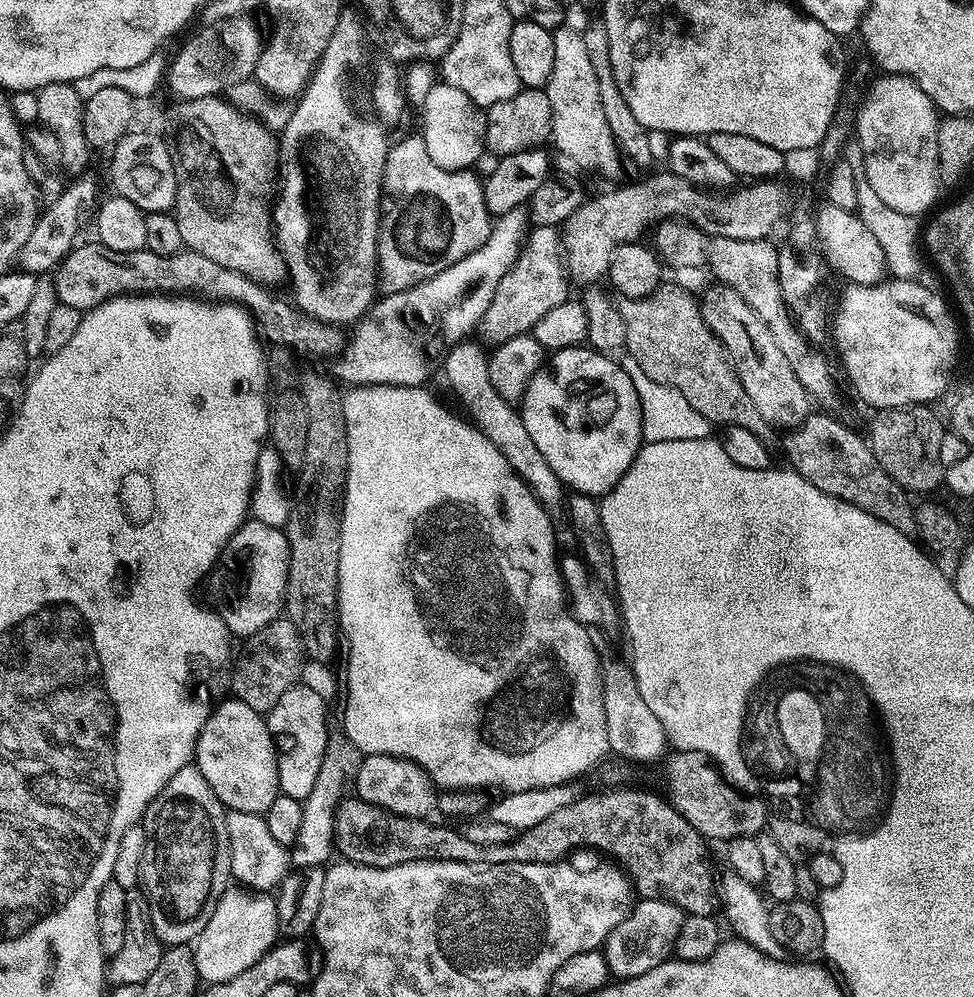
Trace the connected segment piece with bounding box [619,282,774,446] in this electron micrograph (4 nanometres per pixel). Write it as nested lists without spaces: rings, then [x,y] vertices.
[[[664,282],[646,298],[621,299],[619,305],[622,322],[626,322],[624,348],[638,365],[642,366],[647,377],[678,390],[690,406],[702,414],[712,426],[742,426],[742,430],[750,430],[750,434],[754,434],[765,445],[772,444],[772,425],[766,422],[766,418],[762,418],[762,414],[758,414],[754,402],[750,402],[750,394],[746,394],[746,389],[742,387],[742,382],[732,365],[732,359],[728,356],[728,349],[722,346],[722,342],[712,333],[710,326],[706,326],[697,297],[692,297],[680,284]]]

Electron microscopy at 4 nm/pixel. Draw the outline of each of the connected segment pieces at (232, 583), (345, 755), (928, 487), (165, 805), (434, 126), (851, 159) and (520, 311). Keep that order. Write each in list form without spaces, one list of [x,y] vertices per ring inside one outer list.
[[[251,518],[245,519],[228,540],[207,581],[208,592],[212,595],[211,607],[220,615],[222,622],[226,622],[233,637],[252,636],[281,615],[289,566],[290,550],[285,529],[266,526],[266,522]]]
[[[343,734],[333,735],[328,742],[328,749],[322,758],[322,770],[318,770],[318,779],[314,790],[302,801],[302,827],[290,852],[290,860],[296,868],[319,868],[327,865],[334,856],[336,842],[336,807],[345,799],[344,783],[351,781],[360,767],[362,753]]]
[[[910,404],[907,408],[885,408],[877,411],[876,416],[872,420],[872,429],[866,432],[866,439],[872,445],[872,453],[874,458],[878,458],[878,462],[882,466],[882,470],[886,470],[886,474],[890,474],[890,478],[894,478],[894,482],[898,482],[898,486],[902,486],[904,491],[909,494],[917,494],[916,492],[928,492],[924,494],[932,494],[937,487],[941,487],[944,479],[944,464],[938,458],[942,447],[942,438],[946,431],[945,425],[940,425],[940,420],[931,412],[931,407],[923,404]]]
[[[192,762],[178,770],[178,774],[174,774],[174,778],[166,782],[166,786],[162,786],[162,790],[148,803],[148,809],[144,811],[142,823],[146,834],[146,850],[142,850],[138,888],[144,893],[148,903],[152,930],[165,946],[187,945],[195,941],[206,922],[210,922],[210,914],[214,914],[222,894],[230,886],[232,871],[225,811],[223,802],[217,798],[214,790],[210,790],[210,782],[202,778]]]
[[[438,82],[422,101],[424,108],[424,145],[427,154],[439,167],[451,172],[471,169],[481,154],[485,153],[485,118],[487,113],[467,97],[462,90]]]
[[[849,134],[847,136],[842,159],[848,163],[850,171],[854,173],[854,191],[858,193],[855,213],[862,222],[866,222],[866,230],[870,230],[870,234],[874,234],[878,246],[882,246],[885,269],[897,279],[911,279],[915,277],[918,268],[918,256],[916,254],[916,246],[918,250],[917,217],[898,214],[898,210],[890,210],[890,206],[886,206],[886,202],[882,202],[882,198],[878,198],[878,193],[870,187],[870,182],[866,178],[862,146],[856,140],[855,135]]]
[[[550,226],[533,227],[520,250],[520,257],[516,259],[514,266],[510,266],[510,270],[506,270],[502,282],[498,282],[498,290],[494,290],[494,298],[490,298],[490,306],[486,306],[486,314],[482,314],[478,325],[479,339],[485,345],[495,346],[510,342],[510,338],[531,333],[538,318],[542,318],[546,310],[554,310],[554,306],[569,299],[566,282],[568,283],[562,265],[561,235],[556,228]]]

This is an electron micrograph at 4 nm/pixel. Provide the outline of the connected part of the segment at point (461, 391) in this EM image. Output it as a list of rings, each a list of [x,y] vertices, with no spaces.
[[[461,342],[448,349],[442,356],[442,368],[444,364],[444,376],[452,387],[455,396],[462,401],[463,406],[468,409],[467,415],[471,423],[480,430],[488,441],[494,444],[495,448],[506,458],[508,464],[515,470],[516,476],[531,490],[535,498],[543,506],[545,512],[556,518],[563,513],[566,500],[566,489],[561,480],[550,466],[546,466],[546,458],[538,451],[538,446],[530,442],[530,434],[526,431],[525,423],[522,422],[519,411],[507,400],[504,400],[497,390],[494,389],[494,382],[490,382],[490,370],[488,369],[489,355],[479,343]]]

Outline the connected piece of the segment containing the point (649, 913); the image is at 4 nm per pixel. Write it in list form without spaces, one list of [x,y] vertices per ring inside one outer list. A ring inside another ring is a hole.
[[[663,898],[637,899],[633,903],[632,913],[622,922],[618,922],[618,926],[610,930],[603,942],[602,951],[609,973],[625,981],[631,976],[646,974],[646,970],[654,970],[654,966],[663,964],[673,955],[678,930],[682,930],[685,915],[680,907]]]

